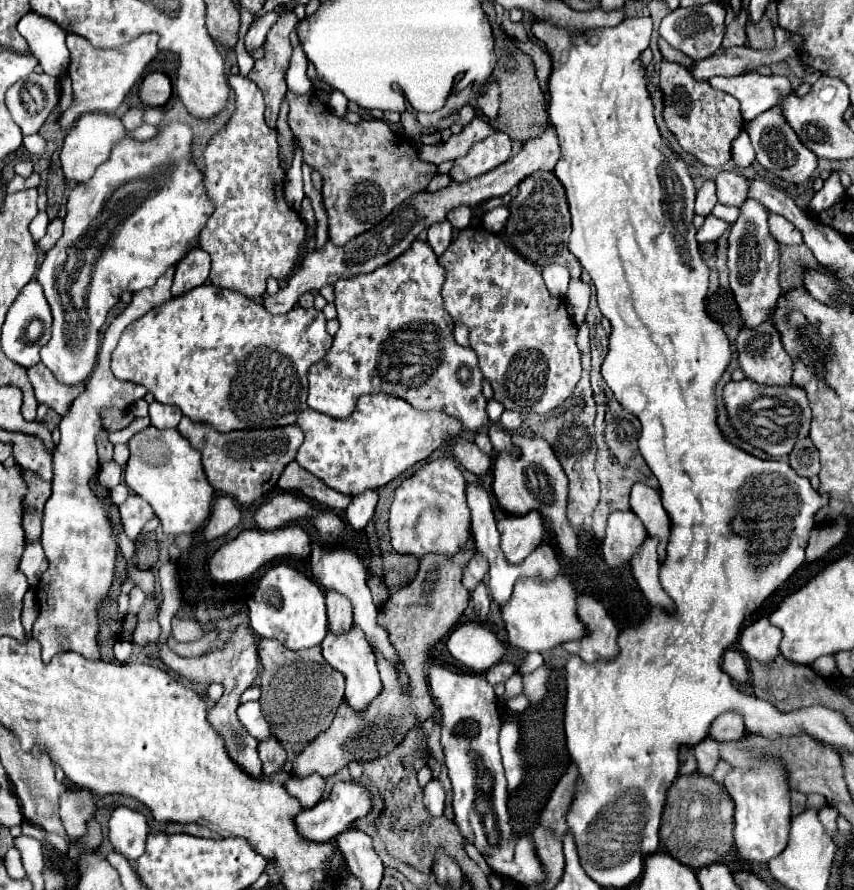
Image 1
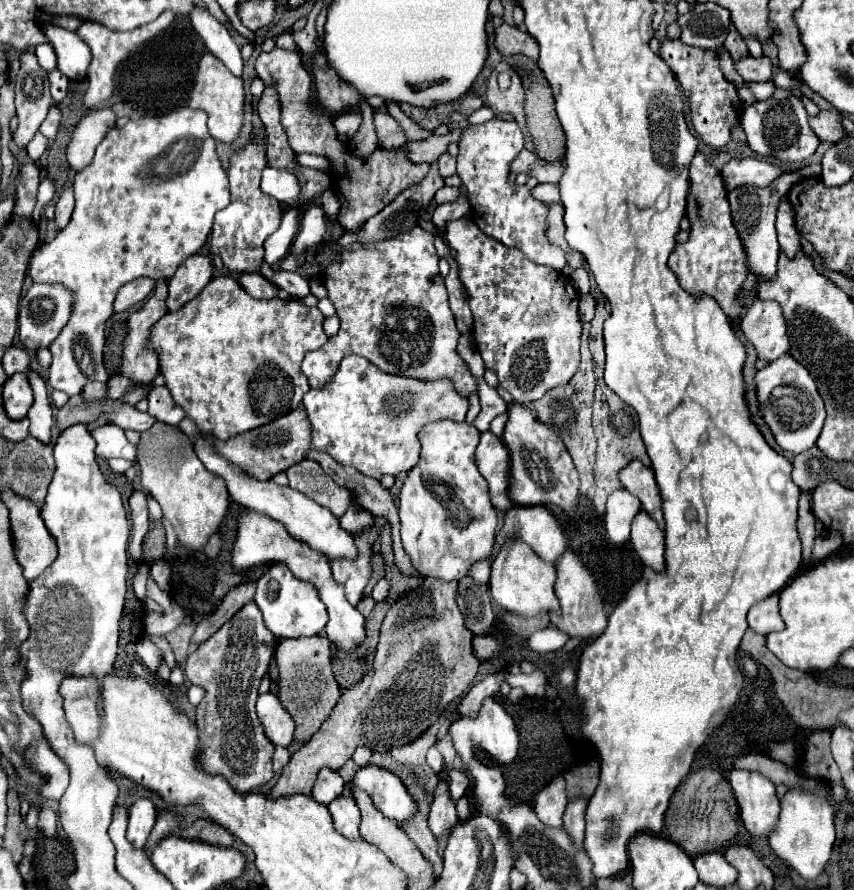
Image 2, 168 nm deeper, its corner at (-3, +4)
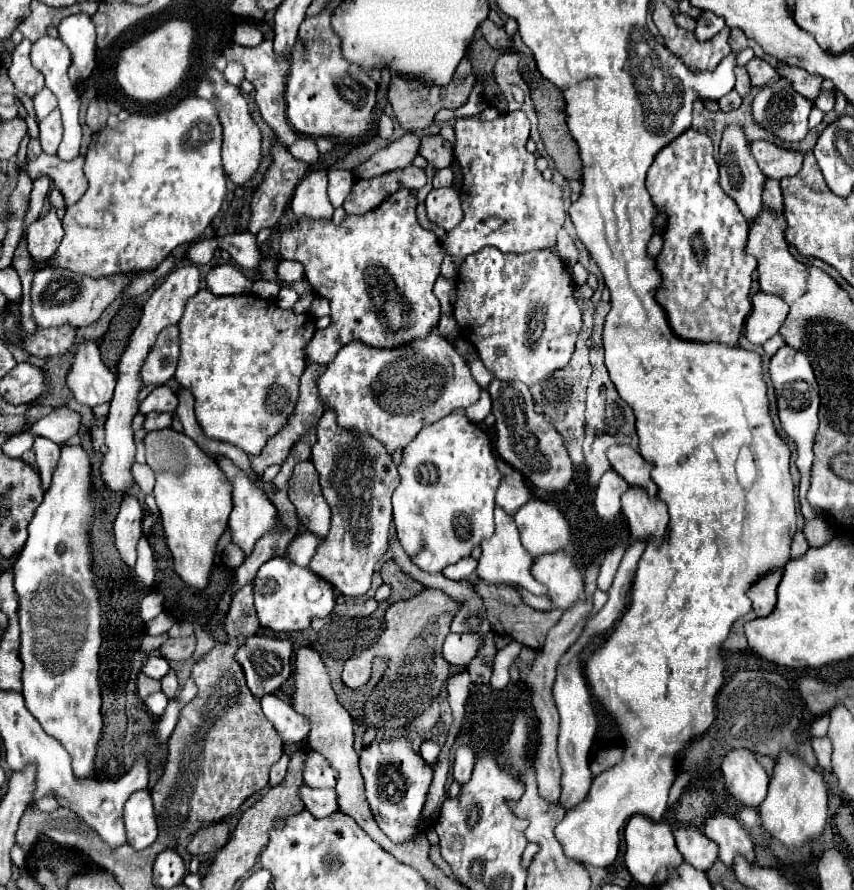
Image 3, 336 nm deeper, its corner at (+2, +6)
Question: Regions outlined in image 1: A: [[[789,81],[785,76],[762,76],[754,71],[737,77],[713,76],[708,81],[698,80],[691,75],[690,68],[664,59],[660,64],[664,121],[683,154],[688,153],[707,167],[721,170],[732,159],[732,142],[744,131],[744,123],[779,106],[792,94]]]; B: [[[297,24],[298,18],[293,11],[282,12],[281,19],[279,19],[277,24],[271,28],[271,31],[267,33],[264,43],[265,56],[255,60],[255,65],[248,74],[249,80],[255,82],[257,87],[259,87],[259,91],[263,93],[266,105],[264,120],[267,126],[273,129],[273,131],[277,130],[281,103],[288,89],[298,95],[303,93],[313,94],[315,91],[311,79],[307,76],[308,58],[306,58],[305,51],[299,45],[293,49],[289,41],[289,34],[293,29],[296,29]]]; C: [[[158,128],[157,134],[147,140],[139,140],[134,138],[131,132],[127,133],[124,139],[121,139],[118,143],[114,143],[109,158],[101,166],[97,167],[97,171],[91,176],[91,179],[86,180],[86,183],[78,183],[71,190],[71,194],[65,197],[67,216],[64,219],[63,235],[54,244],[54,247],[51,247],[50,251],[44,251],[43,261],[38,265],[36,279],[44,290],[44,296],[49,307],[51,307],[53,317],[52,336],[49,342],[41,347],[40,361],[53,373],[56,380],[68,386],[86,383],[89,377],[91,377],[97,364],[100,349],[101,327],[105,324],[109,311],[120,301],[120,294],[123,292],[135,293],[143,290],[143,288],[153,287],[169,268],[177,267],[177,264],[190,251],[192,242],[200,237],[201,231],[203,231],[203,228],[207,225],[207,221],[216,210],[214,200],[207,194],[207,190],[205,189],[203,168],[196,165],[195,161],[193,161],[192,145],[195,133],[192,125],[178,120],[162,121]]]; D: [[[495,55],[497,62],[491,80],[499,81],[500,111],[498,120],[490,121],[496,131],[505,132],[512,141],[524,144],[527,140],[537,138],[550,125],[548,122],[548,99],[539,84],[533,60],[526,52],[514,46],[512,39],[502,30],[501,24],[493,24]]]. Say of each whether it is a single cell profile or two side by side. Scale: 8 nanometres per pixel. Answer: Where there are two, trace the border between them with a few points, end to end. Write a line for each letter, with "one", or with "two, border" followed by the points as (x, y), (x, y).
A: two, border (707, 81), (715, 88), (730, 93), (739, 102), (741, 115), (746, 120)
B: two, border (293, 49), (285, 70), (285, 82), (288, 88)
C: one
D: one

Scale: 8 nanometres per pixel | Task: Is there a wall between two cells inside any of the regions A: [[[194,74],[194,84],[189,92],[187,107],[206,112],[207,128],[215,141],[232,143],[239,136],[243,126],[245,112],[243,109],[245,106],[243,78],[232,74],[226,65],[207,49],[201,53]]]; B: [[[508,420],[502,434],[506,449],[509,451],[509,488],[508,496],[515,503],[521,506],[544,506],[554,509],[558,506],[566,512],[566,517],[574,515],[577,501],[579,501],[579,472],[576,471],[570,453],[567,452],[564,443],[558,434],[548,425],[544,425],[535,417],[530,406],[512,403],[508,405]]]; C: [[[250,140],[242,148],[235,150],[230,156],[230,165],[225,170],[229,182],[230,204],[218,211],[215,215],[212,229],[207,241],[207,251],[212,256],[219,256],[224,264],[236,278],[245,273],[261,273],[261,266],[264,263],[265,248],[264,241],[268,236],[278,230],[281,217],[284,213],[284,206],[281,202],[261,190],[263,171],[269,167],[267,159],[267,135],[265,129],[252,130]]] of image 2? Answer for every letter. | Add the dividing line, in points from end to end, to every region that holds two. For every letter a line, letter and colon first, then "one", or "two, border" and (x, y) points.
A: one
B: one
C: one

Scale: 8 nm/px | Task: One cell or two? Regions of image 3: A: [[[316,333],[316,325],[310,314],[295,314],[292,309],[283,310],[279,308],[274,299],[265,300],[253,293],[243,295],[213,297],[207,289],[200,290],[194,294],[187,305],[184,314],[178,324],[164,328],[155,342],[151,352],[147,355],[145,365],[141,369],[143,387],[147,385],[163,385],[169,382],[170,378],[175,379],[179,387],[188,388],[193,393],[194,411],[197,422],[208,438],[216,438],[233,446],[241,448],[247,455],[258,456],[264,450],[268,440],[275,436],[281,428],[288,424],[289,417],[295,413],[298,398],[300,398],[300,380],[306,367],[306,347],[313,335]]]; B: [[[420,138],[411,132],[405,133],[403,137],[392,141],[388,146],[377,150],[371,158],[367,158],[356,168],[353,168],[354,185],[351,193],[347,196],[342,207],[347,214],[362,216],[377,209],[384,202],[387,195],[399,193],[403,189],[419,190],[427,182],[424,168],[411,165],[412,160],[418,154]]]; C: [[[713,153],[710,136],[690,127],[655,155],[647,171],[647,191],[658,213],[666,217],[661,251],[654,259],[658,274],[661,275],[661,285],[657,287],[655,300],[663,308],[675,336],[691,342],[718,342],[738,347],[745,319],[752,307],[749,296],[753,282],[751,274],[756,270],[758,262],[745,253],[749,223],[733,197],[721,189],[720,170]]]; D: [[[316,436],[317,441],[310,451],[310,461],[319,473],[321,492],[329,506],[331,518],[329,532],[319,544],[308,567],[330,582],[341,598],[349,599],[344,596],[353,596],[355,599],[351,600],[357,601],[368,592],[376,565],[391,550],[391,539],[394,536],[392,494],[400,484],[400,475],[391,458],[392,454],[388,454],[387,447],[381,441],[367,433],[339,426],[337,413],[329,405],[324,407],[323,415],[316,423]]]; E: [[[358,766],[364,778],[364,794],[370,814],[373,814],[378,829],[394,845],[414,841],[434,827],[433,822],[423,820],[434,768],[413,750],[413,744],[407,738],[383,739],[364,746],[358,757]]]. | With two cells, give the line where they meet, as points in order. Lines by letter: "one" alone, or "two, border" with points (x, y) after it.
A: two, border (178, 324), (179, 357), (174, 376)
B: two, border (410, 165), (387, 171), (371, 179), (357, 178), (355, 180)
C: one
D: one
E: one

